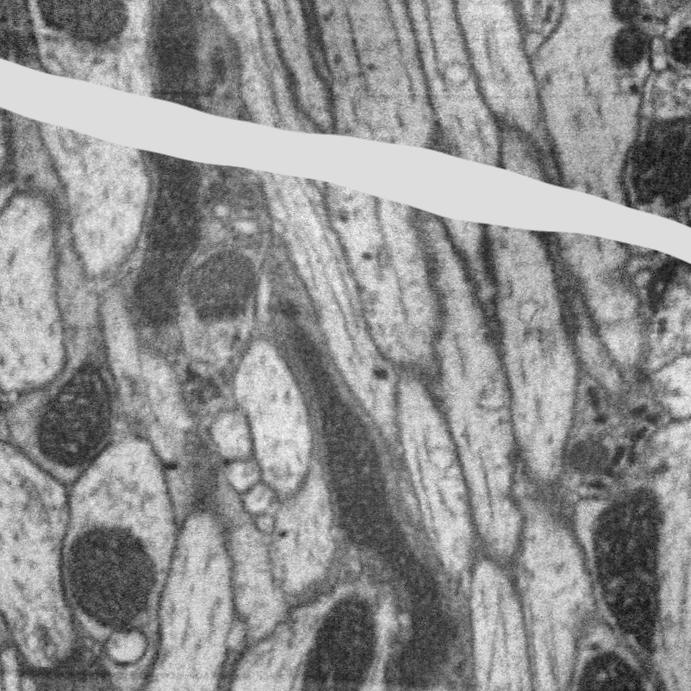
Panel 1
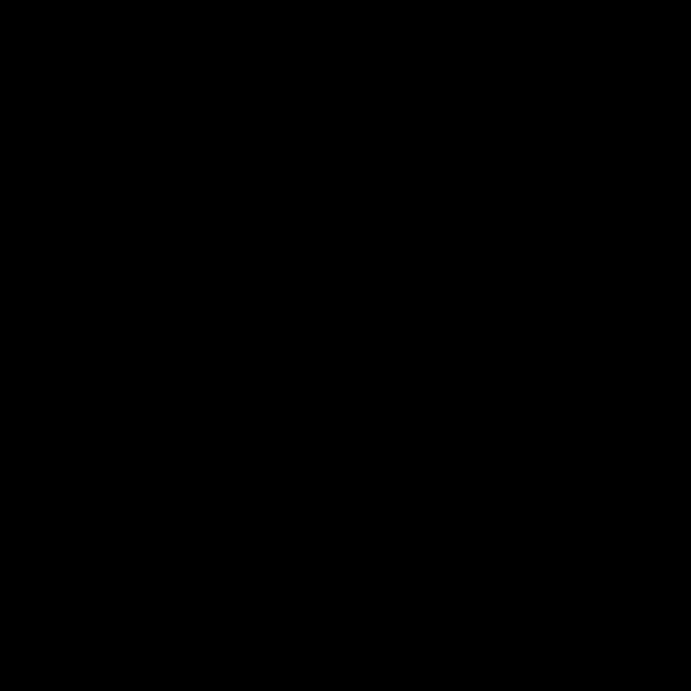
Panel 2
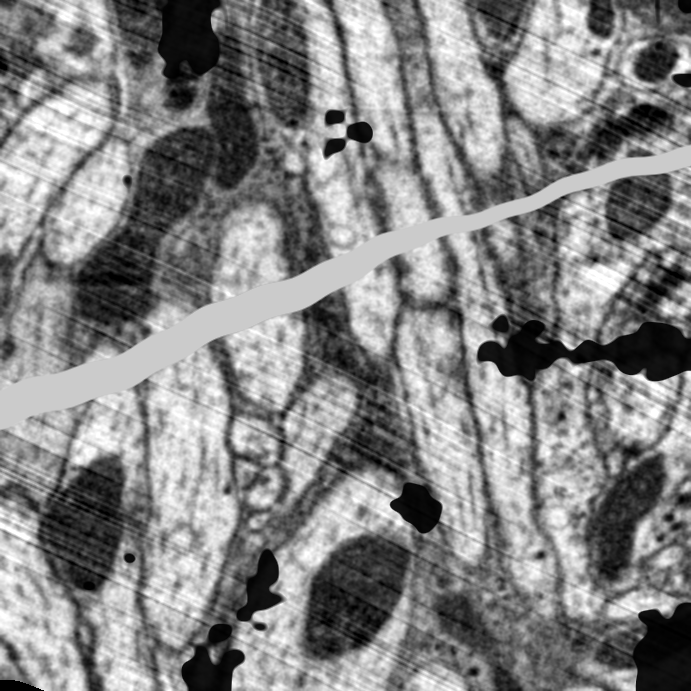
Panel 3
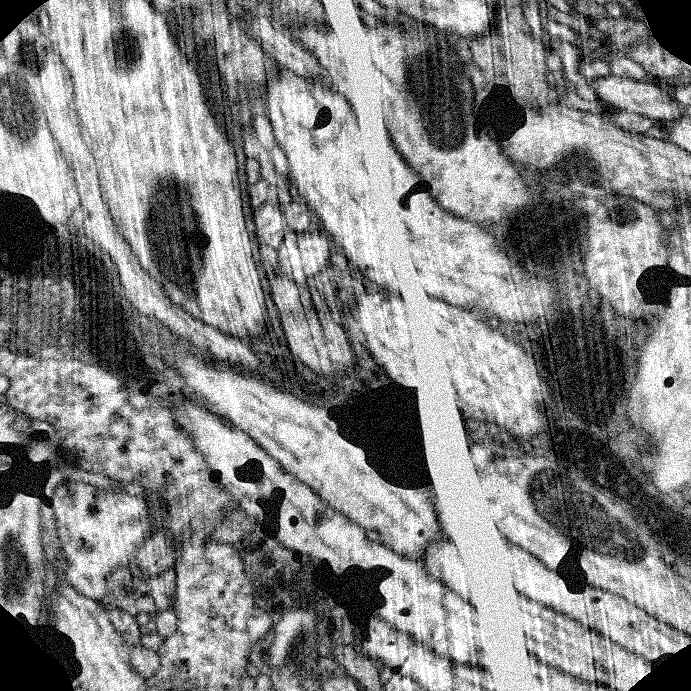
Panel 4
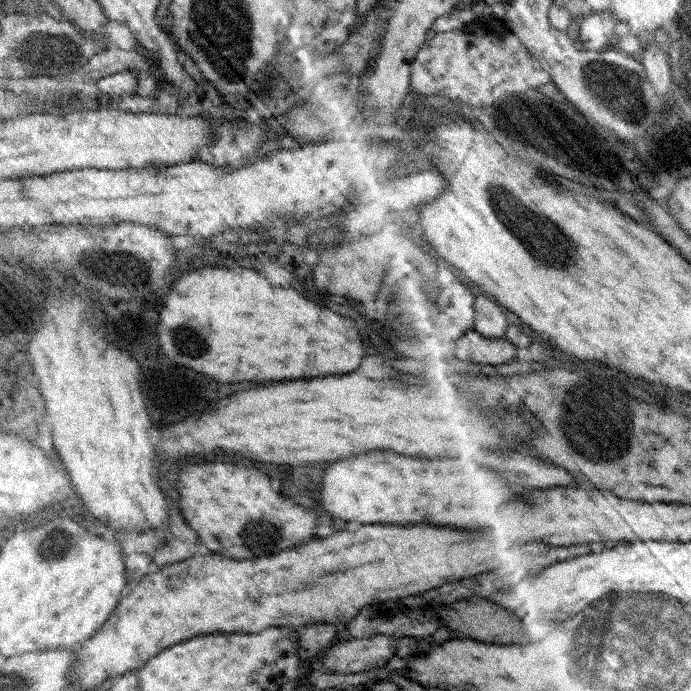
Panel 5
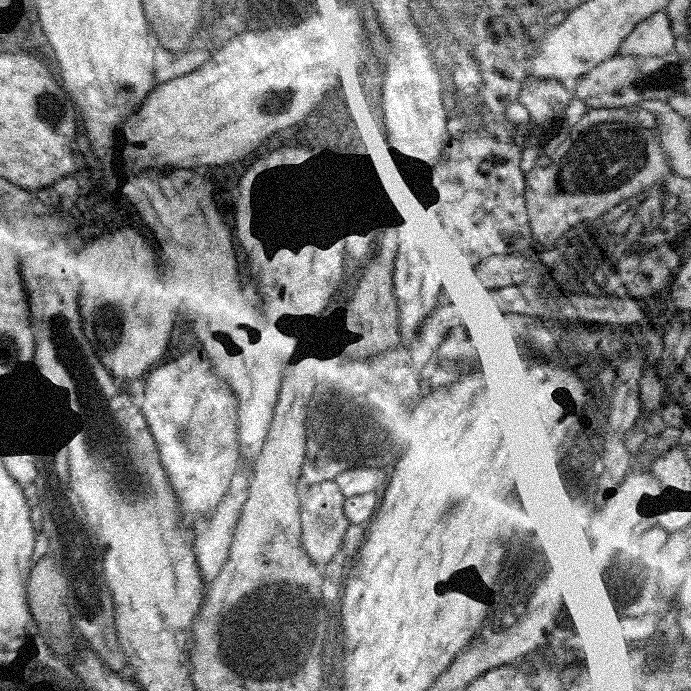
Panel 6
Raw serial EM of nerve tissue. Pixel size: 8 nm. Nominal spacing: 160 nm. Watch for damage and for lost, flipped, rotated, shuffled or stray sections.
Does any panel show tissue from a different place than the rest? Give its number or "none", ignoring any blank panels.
none

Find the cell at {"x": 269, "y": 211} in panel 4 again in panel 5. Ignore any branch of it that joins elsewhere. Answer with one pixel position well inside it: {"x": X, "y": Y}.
{"x": 490, "y": 321}

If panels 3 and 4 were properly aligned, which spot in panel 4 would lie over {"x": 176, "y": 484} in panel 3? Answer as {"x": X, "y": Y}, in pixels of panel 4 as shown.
{"x": 356, "y": 163}

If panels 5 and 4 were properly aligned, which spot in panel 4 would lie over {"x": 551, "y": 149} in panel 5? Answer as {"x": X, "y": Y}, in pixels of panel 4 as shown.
{"x": 125, "y": 327}

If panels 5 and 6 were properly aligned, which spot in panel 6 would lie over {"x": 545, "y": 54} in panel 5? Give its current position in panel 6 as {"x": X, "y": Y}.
{"x": 629, "y": 498}

